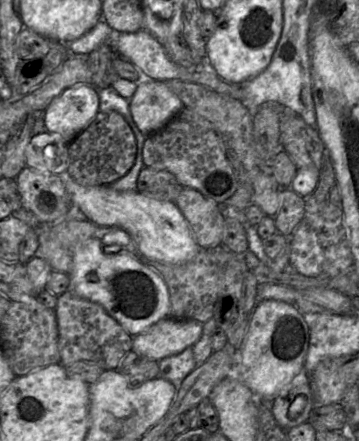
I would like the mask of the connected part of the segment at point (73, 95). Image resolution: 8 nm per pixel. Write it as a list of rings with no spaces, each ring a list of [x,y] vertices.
[[[90,84],[67,88],[44,112],[46,132],[74,140],[99,112],[99,90]]]

